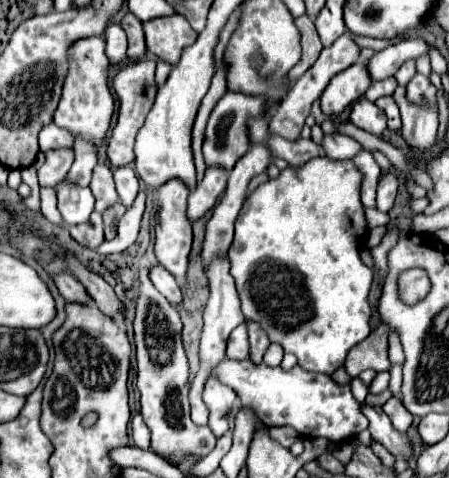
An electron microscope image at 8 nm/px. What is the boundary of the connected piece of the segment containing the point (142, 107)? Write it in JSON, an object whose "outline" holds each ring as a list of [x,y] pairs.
{"outline":[[[152,58],[148,60],[138,60],[128,66],[122,66],[118,76],[114,78],[114,90],[120,98],[120,114],[118,114],[118,124],[114,128],[114,134],[108,142],[108,158],[112,166],[126,166],[134,162],[134,138],[138,130],[142,128],[142,122],[146,120],[146,114],[150,112],[156,96],[156,84],[154,84],[154,66],[156,62]]]}

